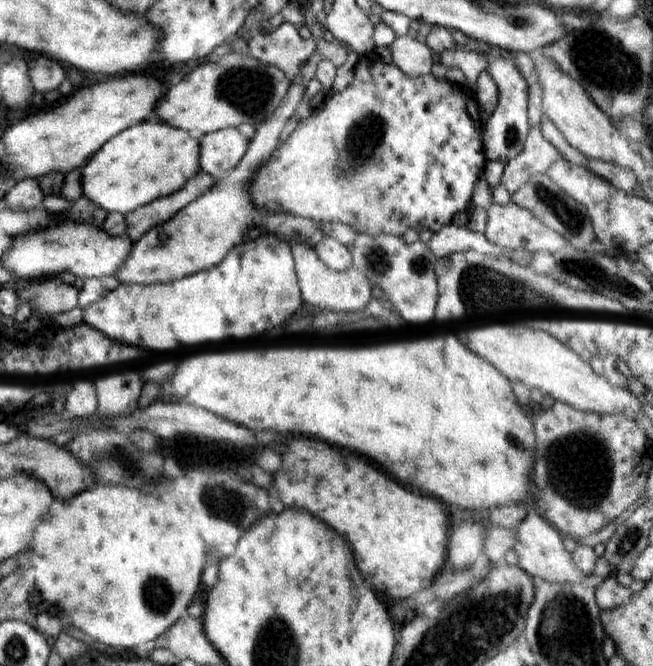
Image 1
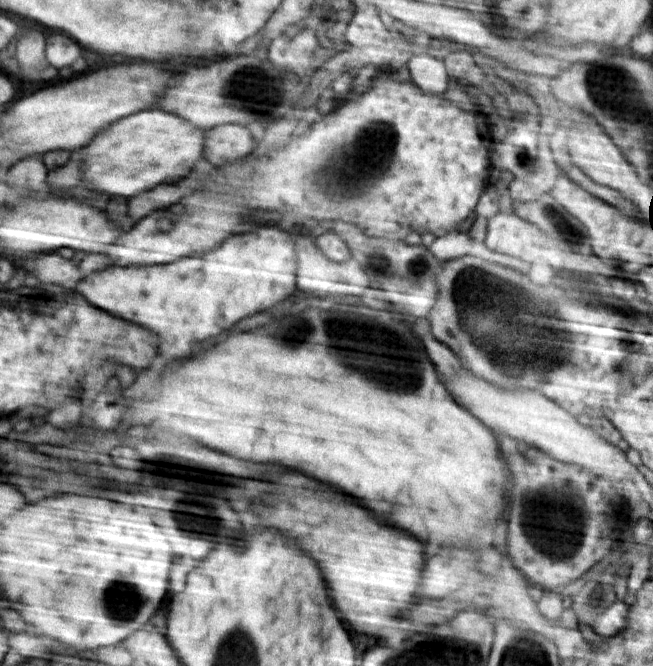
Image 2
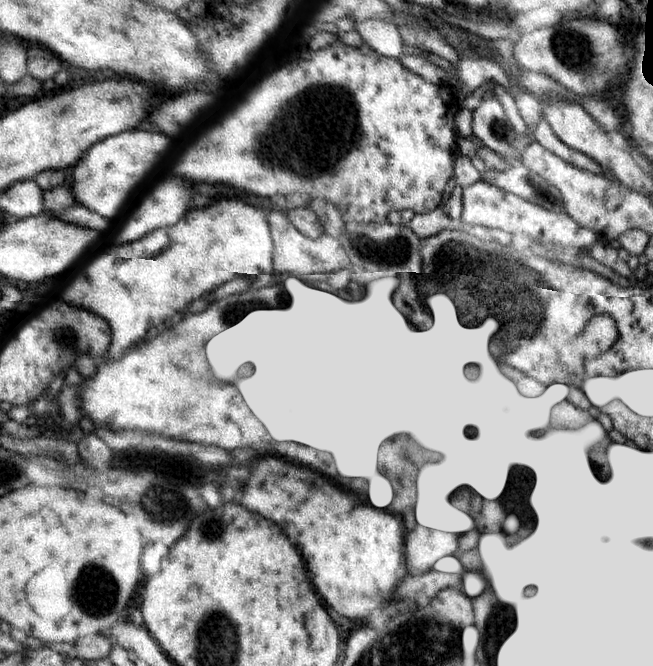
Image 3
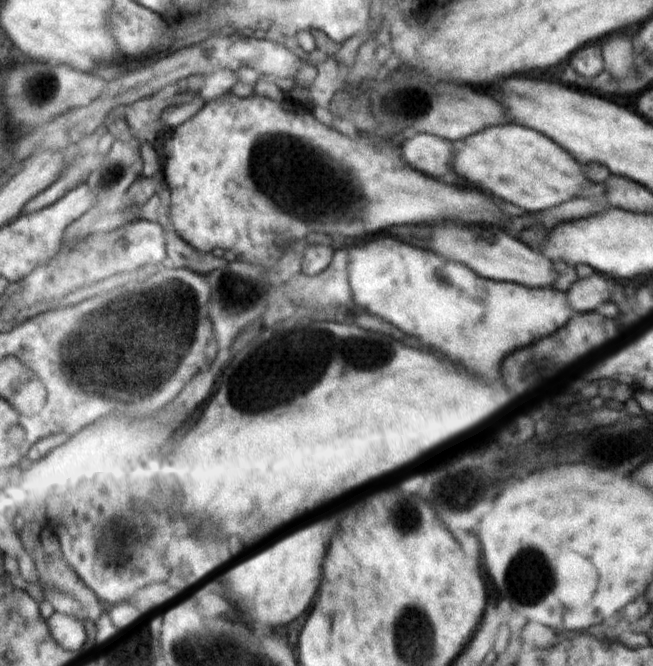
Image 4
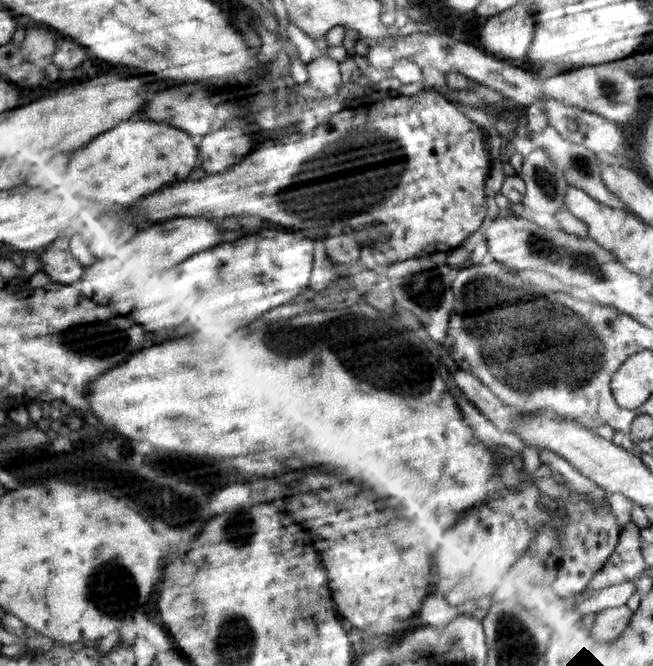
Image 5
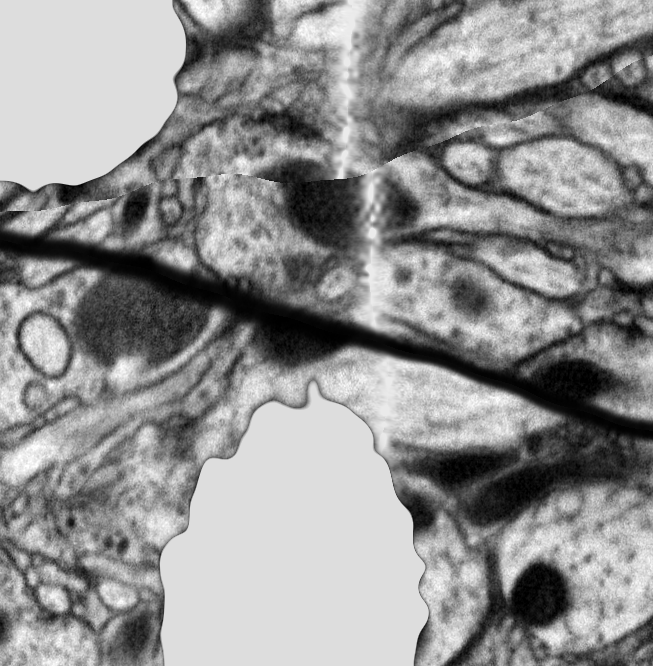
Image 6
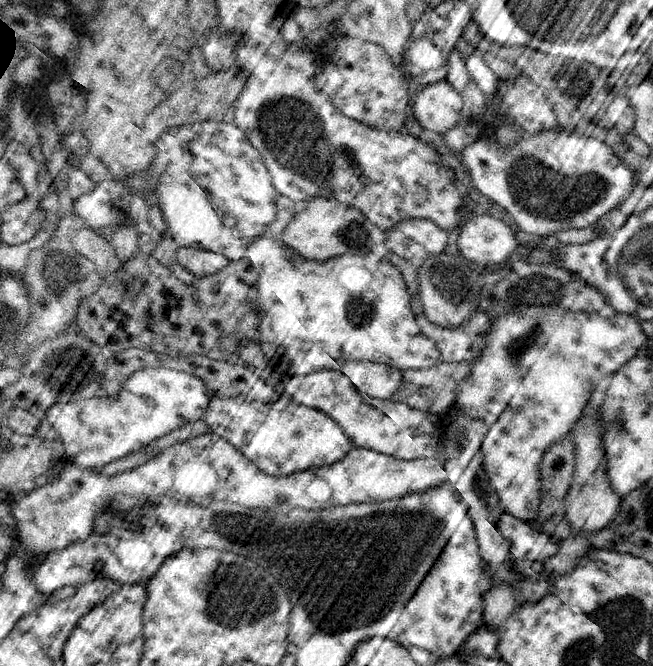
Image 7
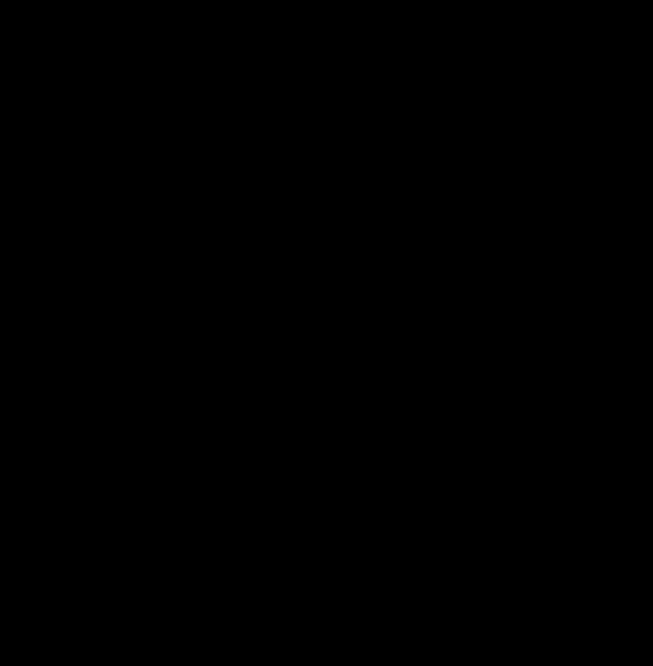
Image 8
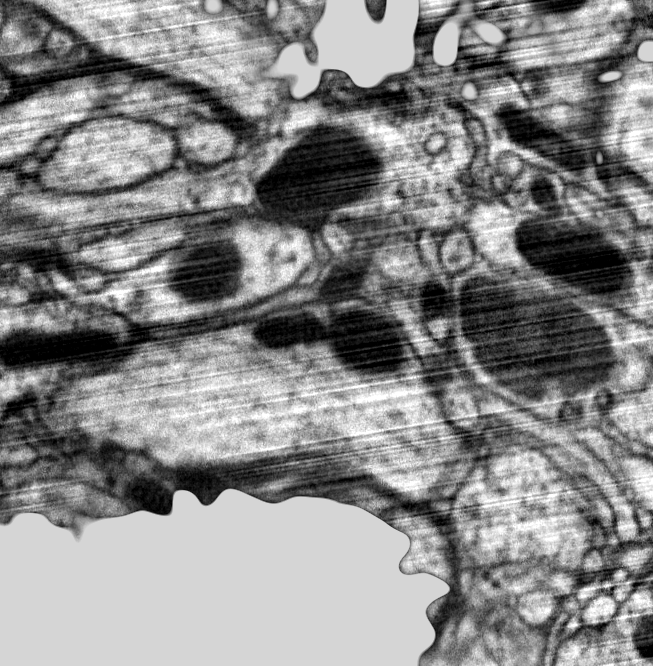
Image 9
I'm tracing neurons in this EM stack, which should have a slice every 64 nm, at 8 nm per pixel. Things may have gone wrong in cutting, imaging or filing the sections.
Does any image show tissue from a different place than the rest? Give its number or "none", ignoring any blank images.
7

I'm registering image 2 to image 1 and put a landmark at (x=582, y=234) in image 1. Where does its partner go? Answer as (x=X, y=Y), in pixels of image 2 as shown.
(x=581, y=251)

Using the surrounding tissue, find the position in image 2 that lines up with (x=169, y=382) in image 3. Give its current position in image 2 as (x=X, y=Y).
(x=206, y=394)

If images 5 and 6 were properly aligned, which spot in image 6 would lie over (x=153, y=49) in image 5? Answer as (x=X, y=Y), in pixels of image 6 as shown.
(x=512, y=69)

